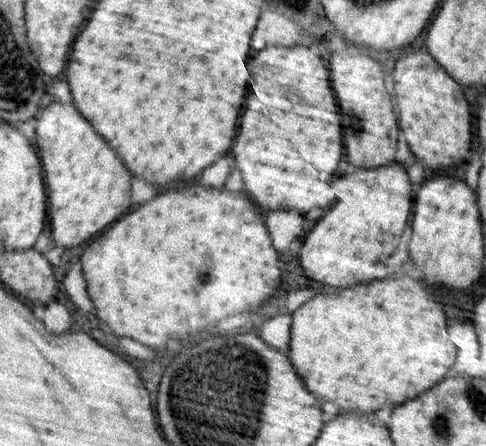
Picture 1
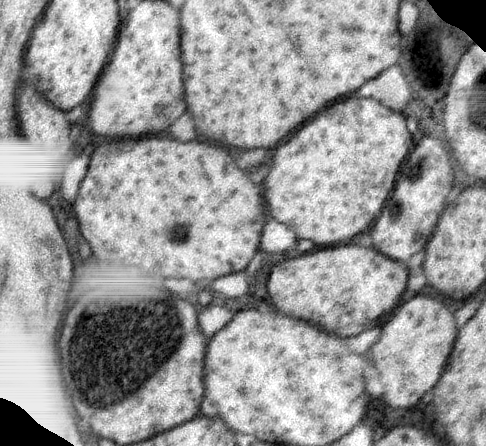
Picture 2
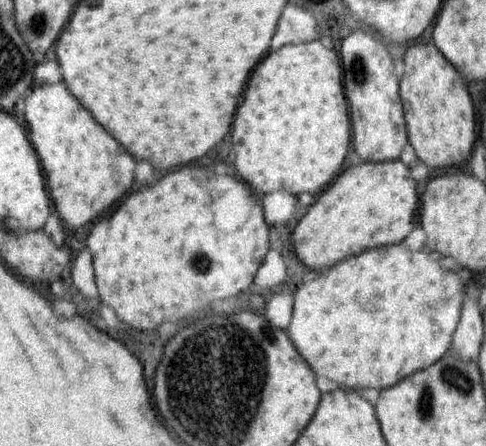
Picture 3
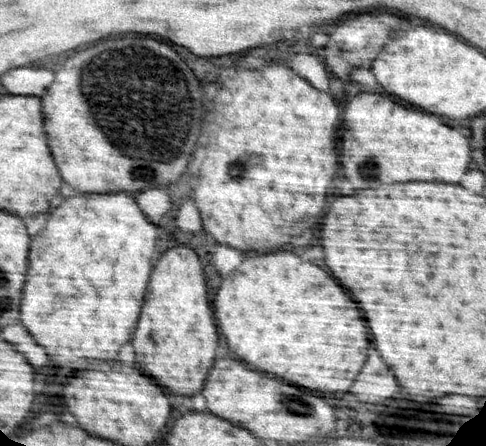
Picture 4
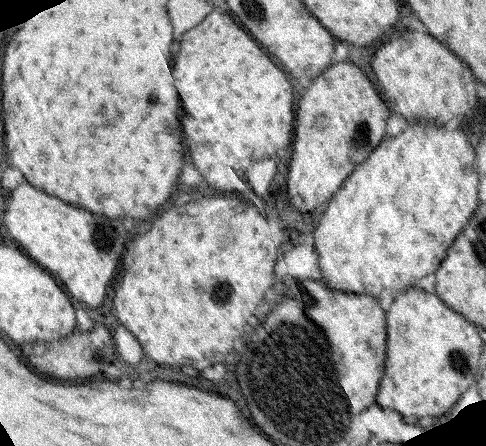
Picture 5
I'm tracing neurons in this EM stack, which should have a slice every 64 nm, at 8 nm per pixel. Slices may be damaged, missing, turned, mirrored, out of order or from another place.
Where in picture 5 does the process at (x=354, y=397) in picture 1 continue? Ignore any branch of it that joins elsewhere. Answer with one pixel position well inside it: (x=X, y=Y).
(x=395, y=217)

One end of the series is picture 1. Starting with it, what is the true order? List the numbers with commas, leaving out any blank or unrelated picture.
1, 2, 3, 4, 5

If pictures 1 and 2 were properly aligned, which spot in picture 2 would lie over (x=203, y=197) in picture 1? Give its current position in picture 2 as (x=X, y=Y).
(x=225, y=173)

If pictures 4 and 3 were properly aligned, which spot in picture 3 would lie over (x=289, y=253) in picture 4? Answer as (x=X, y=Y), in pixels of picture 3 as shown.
(x=236, y=162)

